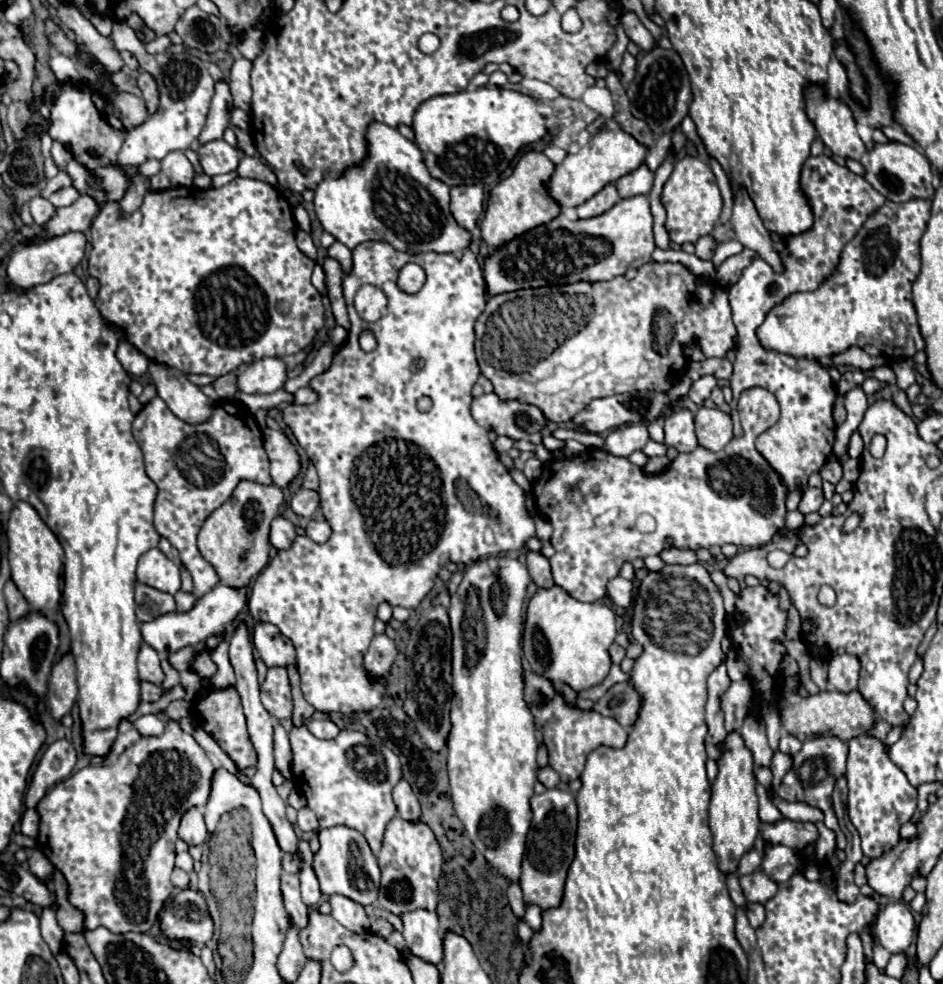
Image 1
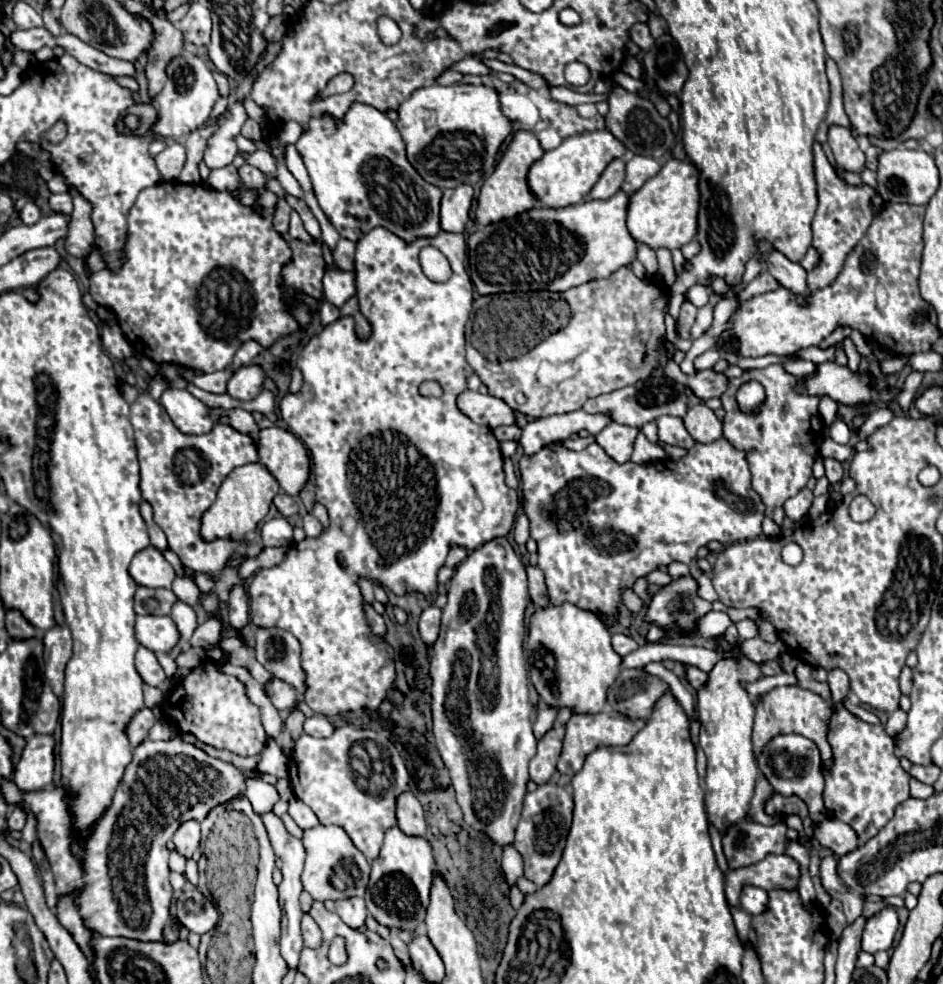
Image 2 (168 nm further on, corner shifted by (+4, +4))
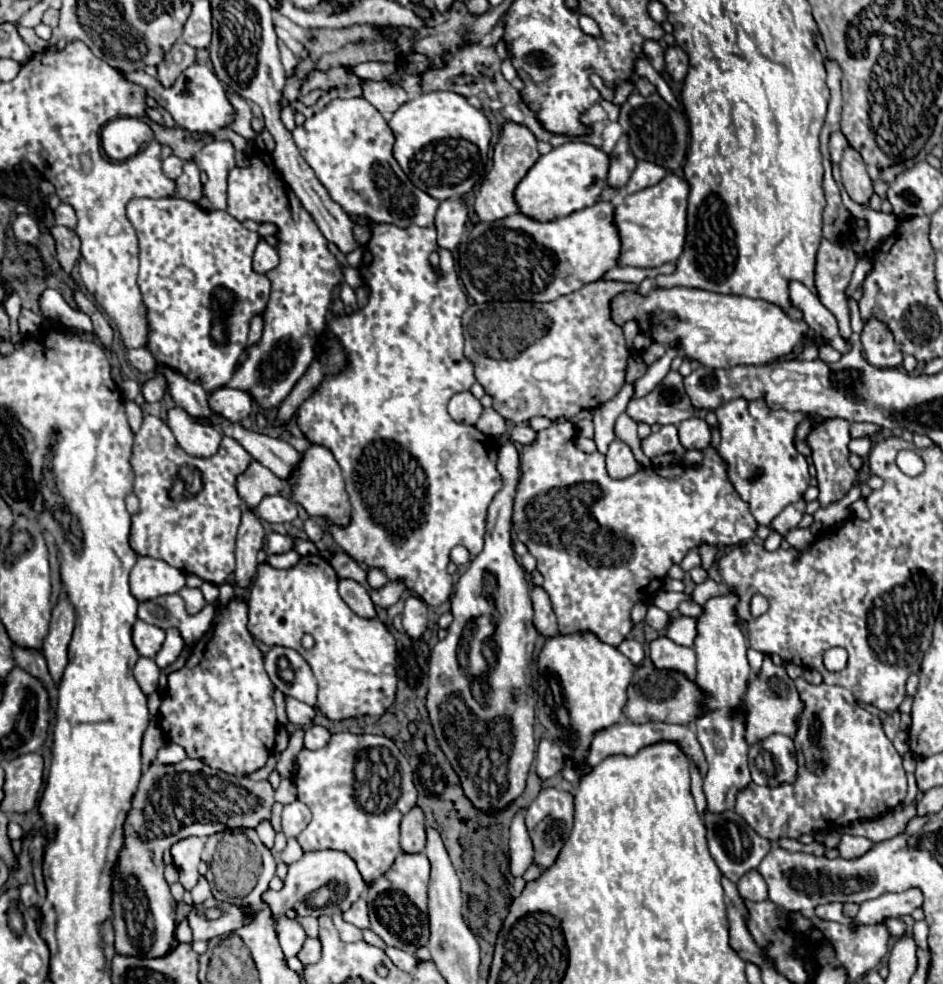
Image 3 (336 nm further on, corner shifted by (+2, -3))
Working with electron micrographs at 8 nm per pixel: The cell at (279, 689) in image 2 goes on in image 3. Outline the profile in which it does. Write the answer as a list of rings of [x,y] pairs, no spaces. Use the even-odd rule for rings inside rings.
[[[286,698],[286,714],[288,714],[288,720],[296,726],[308,726],[312,724],[314,716],[316,716],[316,710],[308,704],[302,704],[294,698]]]

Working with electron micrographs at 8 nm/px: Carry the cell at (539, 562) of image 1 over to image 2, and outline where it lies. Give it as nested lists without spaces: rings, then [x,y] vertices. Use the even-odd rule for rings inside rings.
[[[526,565],[526,573],[528,573],[528,589],[530,589],[530,597],[532,597],[534,605],[546,607],[550,601],[548,601],[548,591],[546,591],[542,569],[534,567],[534,565]]]

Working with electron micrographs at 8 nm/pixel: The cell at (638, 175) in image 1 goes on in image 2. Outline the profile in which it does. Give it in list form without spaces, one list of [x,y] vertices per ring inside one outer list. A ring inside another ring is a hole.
[[[634,155],[628,163],[626,163],[626,177],[622,183],[622,191],[632,195],[636,193],[650,177],[654,177],[660,171],[660,163],[654,161],[652,157],[644,157],[644,155]]]

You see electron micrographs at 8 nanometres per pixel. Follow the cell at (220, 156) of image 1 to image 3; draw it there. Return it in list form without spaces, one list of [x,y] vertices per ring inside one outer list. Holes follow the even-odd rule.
[[[212,140],[198,154],[198,168],[208,174],[208,182],[203,185],[203,195],[212,202],[214,210],[226,210],[226,178],[236,166],[234,146],[230,142]]]

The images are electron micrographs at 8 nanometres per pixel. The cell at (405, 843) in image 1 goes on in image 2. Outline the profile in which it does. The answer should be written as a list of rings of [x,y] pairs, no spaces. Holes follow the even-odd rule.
[[[398,825],[388,829],[382,851],[376,861],[372,861],[372,873],[370,873],[370,883],[368,891],[364,895],[368,911],[374,915],[374,919],[390,929],[418,929],[424,923],[426,909],[428,909],[428,899],[430,899],[430,889],[436,873],[436,861],[432,853],[432,845],[424,837],[412,837],[400,831]]]

